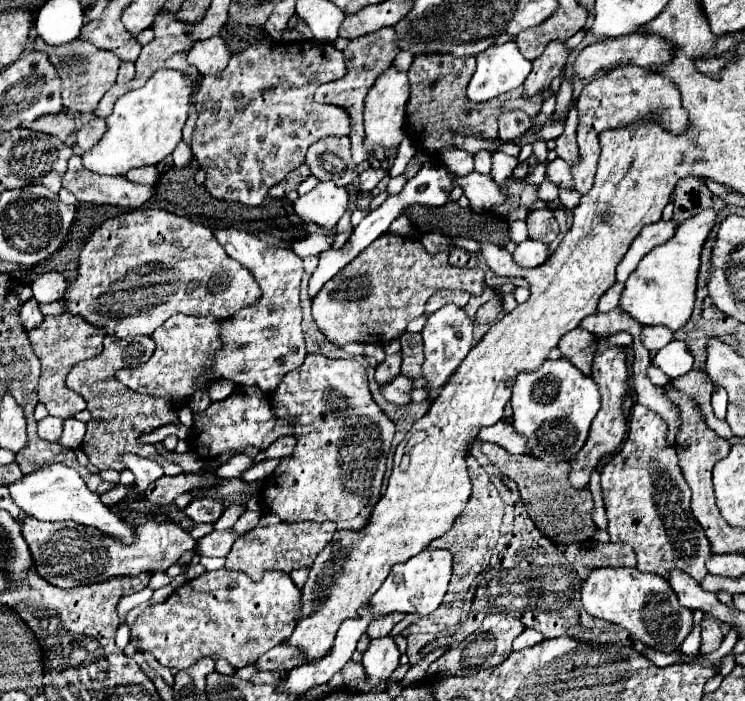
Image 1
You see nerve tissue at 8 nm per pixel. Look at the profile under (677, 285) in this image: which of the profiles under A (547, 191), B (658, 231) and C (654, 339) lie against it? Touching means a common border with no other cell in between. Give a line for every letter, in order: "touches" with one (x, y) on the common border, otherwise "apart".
A: apart
B: touches (647, 253)
C: touches (660, 325)

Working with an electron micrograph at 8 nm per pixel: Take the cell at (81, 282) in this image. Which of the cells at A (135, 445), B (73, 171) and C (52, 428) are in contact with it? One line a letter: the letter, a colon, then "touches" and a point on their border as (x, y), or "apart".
A: touches (128, 336)
B: touches (134, 208)
C: apart

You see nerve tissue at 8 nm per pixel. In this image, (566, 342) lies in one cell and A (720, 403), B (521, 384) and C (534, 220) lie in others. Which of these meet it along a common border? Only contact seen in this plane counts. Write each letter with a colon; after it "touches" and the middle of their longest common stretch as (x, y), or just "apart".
A: apart
B: touches (575, 367)
C: apart

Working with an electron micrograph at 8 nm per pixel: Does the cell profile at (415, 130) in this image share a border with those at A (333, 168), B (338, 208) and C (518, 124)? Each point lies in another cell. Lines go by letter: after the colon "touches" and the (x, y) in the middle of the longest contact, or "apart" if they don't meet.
A: apart
B: apart
C: touches (511, 110)

